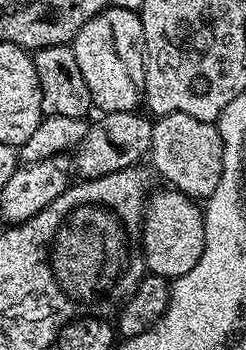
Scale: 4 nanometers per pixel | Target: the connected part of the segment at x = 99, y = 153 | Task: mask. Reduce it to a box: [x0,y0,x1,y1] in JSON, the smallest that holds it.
[74,110,153,179]

